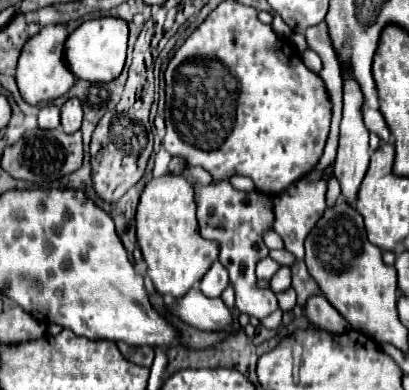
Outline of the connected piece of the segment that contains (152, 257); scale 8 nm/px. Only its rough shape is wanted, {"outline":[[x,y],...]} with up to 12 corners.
{"outline":[[152,178],[136,238],[148,278],[182,298],[218,258],[196,232],[194,182]]}

